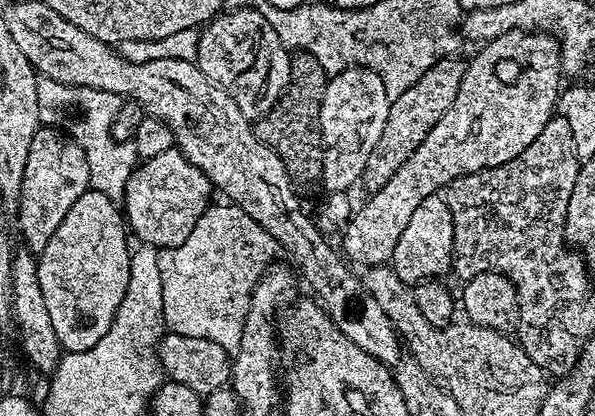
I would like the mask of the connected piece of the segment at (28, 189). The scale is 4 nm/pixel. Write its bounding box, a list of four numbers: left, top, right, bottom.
[17,125,90,257]

